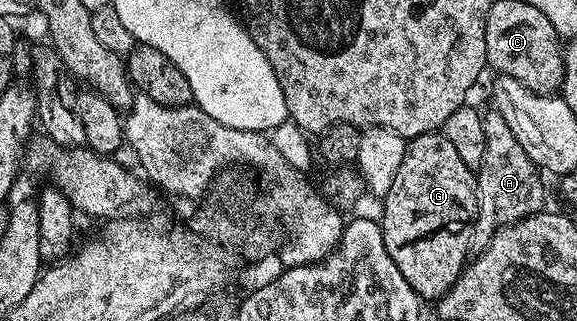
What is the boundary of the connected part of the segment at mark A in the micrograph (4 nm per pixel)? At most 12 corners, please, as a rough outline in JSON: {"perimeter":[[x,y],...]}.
{"perimeter":[[496,110],[483,116],[469,251],[546,207],[542,173]]}

